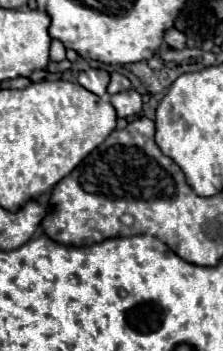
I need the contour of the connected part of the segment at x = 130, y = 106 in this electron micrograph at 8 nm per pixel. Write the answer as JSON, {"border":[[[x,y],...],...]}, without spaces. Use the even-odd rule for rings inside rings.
{"border":[[[129,89],[129,91],[123,91],[123,93],[115,93],[115,95],[111,95],[109,101],[115,107],[117,117],[131,119],[131,117],[139,115],[139,111],[141,111],[141,95],[135,89]]]}

